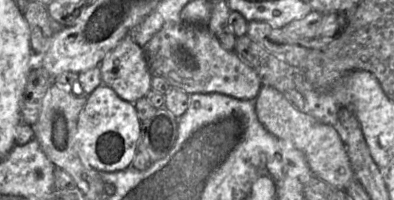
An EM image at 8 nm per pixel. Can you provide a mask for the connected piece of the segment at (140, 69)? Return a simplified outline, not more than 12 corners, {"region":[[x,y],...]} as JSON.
{"region":[[131,35],[101,61],[102,83],[134,104],[151,90],[144,48]]}

